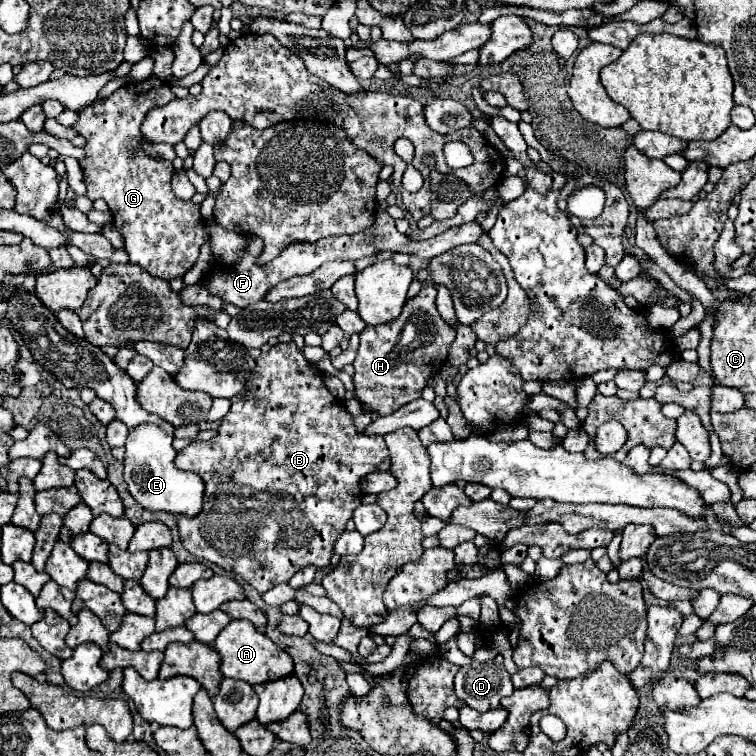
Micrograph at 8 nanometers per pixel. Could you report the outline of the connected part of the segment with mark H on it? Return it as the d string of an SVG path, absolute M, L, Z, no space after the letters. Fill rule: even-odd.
M424 286L416 298L408 300L404 312L392 324L380 324L376 328L366 326L360 334L360 348L354 360L354 398L360 402L362 412L376 412L378 416L386 416L420 398L428 378L436 374L436 368L446 362L448 348L454 338L456 330L448 328L436 310L434 286ZM408 322L416 326L416 340L410 344L410 348L398 348L396 344L400 342L400 334Z

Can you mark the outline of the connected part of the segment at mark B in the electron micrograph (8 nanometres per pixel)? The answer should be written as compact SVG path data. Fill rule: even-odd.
M294 342L276 344L268 352L262 352L258 356L258 360L256 360L252 376L246 382L246 392L242 396L230 398L230 402L232 402L230 412L226 414L226 418L222 418L222 424L216 430L216 436L212 440L208 440L208 442L194 440L190 446L186 446L176 456L176 462L174 462L176 468L198 472L198 476L206 484L204 512L200 512L200 516L196 516L192 520L188 520L186 516L180 518L180 524L178 524L178 528L180 528L180 540L182 540L182 546L190 554L194 554L196 558L204 558L204 560L208 560L208 562L224 568L226 572L238 574L244 582L248 582L260 594L264 594L266 590L270 590L270 588L274 588L274 586L278 586L282 582L288 582L298 570L302 570L308 564L312 564L316 568L330 566L330 558L334 554L334 542L346 530L346 522L352 518L354 508L362 500L362 490L360 490L362 476L368 476L370 472L388 472L390 470L388 448L386 448L382 436L364 436L364 434L356 432L352 416L348 412L344 412L342 402L338 398L334 398L328 392L328 388L324 386L322 372L302 356L302 352L296 348Z

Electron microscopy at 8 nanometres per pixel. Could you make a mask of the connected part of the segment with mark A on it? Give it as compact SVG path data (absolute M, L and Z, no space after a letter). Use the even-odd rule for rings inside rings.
M232 620L214 640L214 650L220 654L220 672L224 678L238 678L248 684L264 684L268 680L278 680L288 674L292 674L294 664L292 658L276 648L268 636L252 628L252 622L248 620Z

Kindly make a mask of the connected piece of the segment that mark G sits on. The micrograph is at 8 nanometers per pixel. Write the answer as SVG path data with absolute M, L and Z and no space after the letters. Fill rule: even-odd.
M146 78L144 82L128 82L120 86L102 104L88 106L80 112L76 130L86 138L86 158L82 160L84 182L90 200L106 200L114 214L114 226L124 238L124 248L132 264L148 270L162 280L182 278L198 260L200 248L210 240L206 222L200 214L200 204L192 200L180 200L170 188L174 174L172 162L150 160L140 150L140 124L148 110L172 102L176 96L170 86L158 78ZM128 148L136 148L138 156L130 160Z

